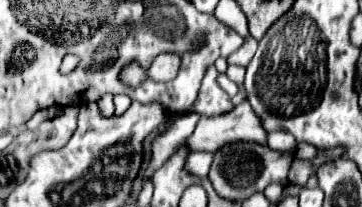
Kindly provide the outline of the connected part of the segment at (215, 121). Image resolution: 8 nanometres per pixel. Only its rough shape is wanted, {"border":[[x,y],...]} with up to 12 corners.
{"border":[[247,100],[225,116],[201,118],[189,152],[215,152],[233,140],[265,144]]}

